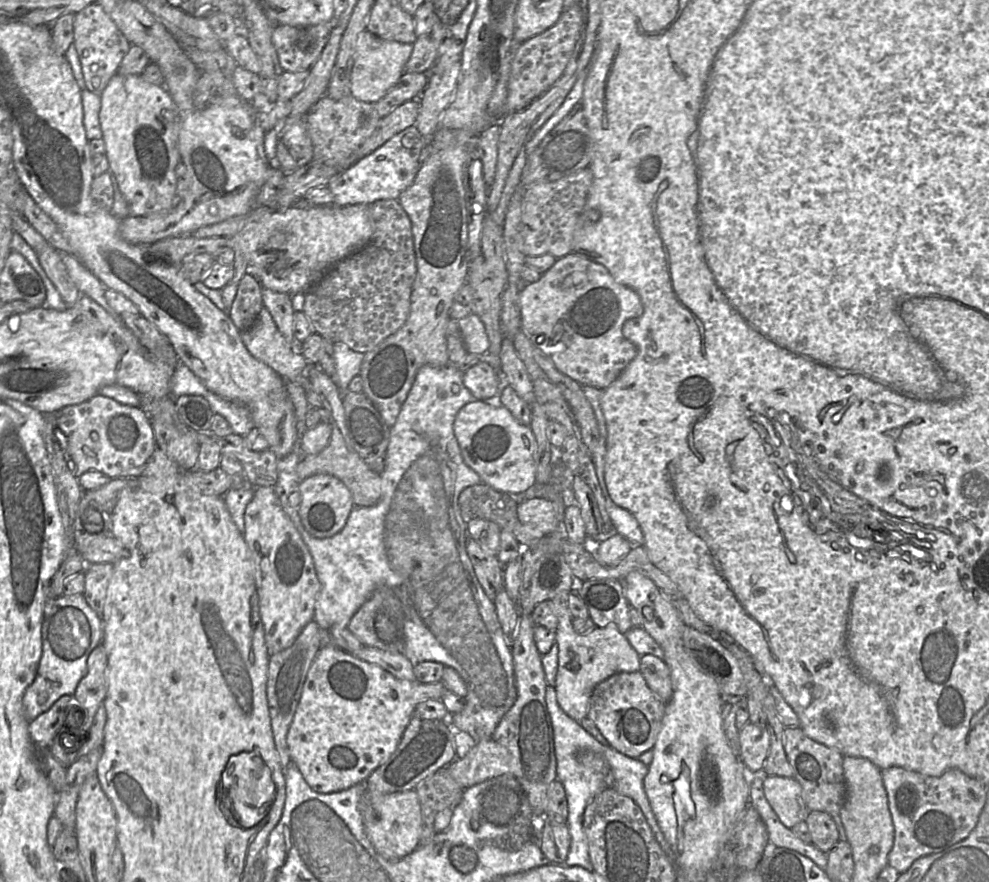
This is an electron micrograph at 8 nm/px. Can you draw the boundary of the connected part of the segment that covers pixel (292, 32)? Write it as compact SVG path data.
M331 24L275 25L272 43L286 72L310 70L320 58L330 36Z

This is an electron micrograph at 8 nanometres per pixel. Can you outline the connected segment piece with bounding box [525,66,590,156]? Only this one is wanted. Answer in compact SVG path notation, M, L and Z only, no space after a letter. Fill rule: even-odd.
M590 66L586 67L581 73L560 107L526 143L525 153L527 154L527 156L538 147L544 137L571 111L571 109L576 104L579 104L581 102L584 82L587 78L589 67Z

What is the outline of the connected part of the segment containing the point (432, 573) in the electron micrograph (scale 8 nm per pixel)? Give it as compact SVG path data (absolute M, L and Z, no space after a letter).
M449 363L443 367L431 365L422 366L415 376L413 385L404 401L401 411L395 424L390 428L390 438L385 456L385 466L380 474L382 481L382 499L373 506L354 507L347 519L344 528L337 534L329 538L318 539L310 535L306 530L301 535L304 543L308 547L313 558L316 575L320 583L320 590L315 602L314 620L319 627L324 630L330 630L333 625L348 627L353 615L370 598L372 593L380 587L388 587L392 594L399 599L404 612L404 632L405 648L403 655L407 657L413 665L423 661L434 661L454 668L467 688L464 708L454 715L450 716L450 725L454 731L463 731L470 734L475 740L491 739L498 723L502 717L509 711L517 699L517 688L515 684L513 657L510 650L510 643L506 639L498 616L494 602L490 600L479 583L473 565L466 551L466 542L469 538L466 522L464 521L459 508L459 495L467 487L476 484L485 484L480 476L471 469L464 461L460 446L454 433L454 421L458 412L466 404L475 400L472 393L464 385L463 375L456 365Z

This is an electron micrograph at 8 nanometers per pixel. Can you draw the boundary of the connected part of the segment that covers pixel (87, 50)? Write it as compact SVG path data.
M91 3L74 15L73 42L80 61L85 87L96 94L101 94L128 50L130 42L119 30L115 22L97 3Z

